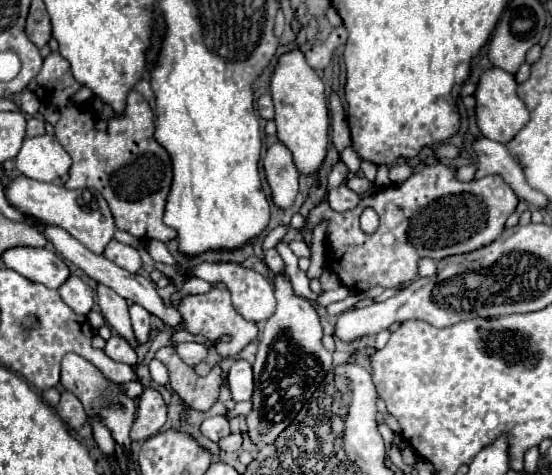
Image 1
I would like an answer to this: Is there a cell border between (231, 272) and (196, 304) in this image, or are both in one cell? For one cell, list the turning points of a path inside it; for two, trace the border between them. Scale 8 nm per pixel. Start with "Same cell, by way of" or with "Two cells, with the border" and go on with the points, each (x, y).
Two cells, with the border (212, 284), (215, 282), (226, 284), (226, 287), (230, 290), (230, 295), (232, 295), (232, 305), (234, 305), (236, 313), (239, 313), (242, 317)

